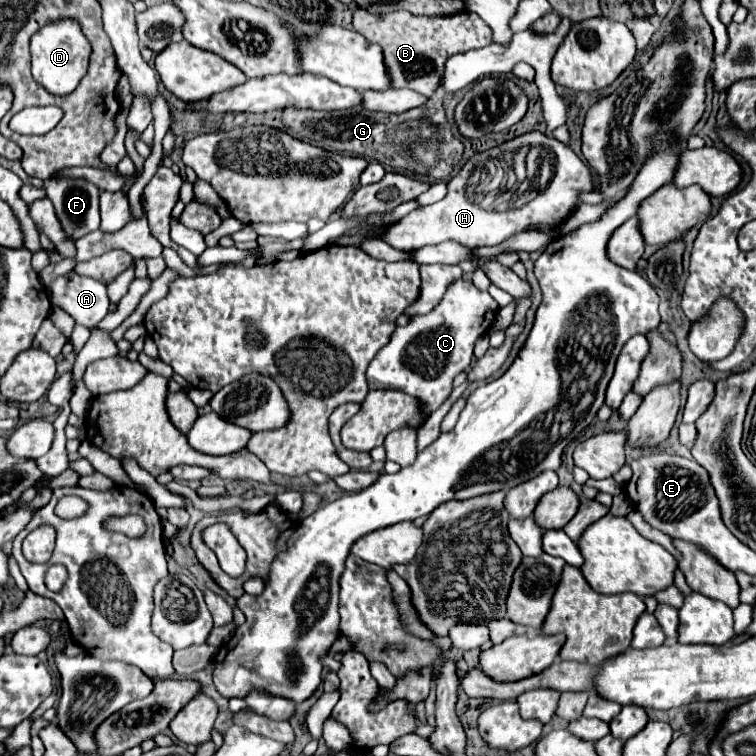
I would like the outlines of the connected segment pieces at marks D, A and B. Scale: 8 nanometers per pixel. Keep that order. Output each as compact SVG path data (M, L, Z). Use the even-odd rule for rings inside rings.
M56 21L48 23L42 31L38 31L30 41L32 53L32 77L38 85L42 85L50 95L68 95L72 93L80 79L86 75L88 59L90 59L90 43L80 31L76 21Z
M68 271L54 279L50 287L52 303L70 313L76 323L94 327L108 313L108 285L94 277Z
M356 7L352 27L370 43L382 47L384 65L392 87L406 87L422 93L424 97L430 97L438 89L446 57L492 43L490 27L476 13L466 9L452 17L424 17L412 15L404 9L390 13L370 13L364 7Z

